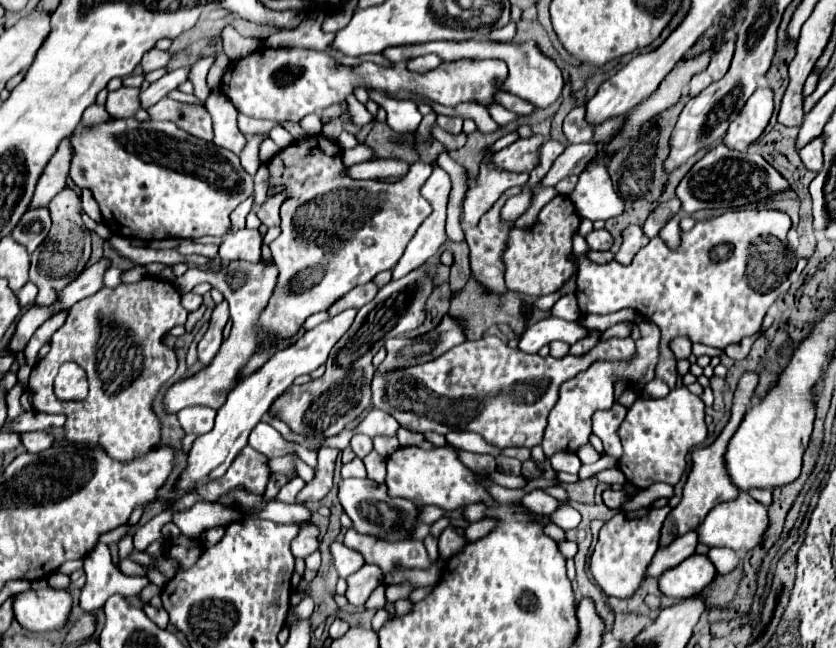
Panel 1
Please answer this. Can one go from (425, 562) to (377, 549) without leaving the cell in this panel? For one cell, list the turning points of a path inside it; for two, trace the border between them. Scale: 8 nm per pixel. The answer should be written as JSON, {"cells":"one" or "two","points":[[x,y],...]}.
{"cells":"one","points":[[405,560]]}

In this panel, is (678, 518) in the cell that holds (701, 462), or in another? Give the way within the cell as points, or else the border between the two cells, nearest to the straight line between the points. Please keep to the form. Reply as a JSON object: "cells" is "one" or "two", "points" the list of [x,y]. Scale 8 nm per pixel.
{"cells":"one","points":[[698,494]]}

